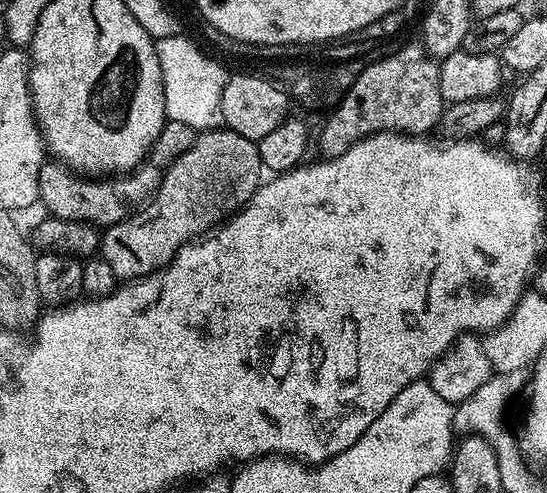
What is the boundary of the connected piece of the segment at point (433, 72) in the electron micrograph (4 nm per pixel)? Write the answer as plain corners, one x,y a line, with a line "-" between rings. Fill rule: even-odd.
423,45
404,46
389,58
380,58
361,69
350,92
346,92
339,106
327,115
328,123
320,134
320,146
325,155
339,156
369,134
395,132
424,136
429,133
427,130
441,125
445,109
440,87
440,62

